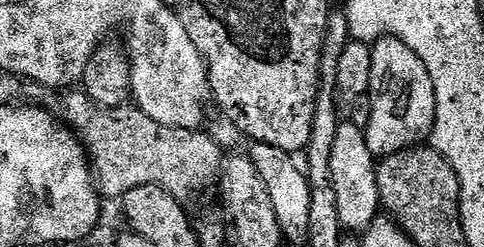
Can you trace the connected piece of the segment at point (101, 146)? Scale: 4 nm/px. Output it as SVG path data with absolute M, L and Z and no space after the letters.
M140 108L136 112L113 112L113 116L109 116L109 124L93 124L89 143L84 147L89 160L97 156L97 172L101 172L101 184L105 184L105 198L124 197L125 193L144 184L157 184L159 187L173 184L177 192L185 192L185 180L189 180L189 184L201 184L201 180L205 180L208 189L212 189L218 183L223 159L223 149L204 131L165 128L152 121Z

